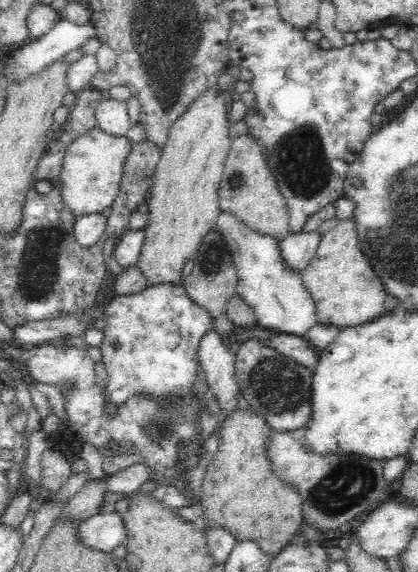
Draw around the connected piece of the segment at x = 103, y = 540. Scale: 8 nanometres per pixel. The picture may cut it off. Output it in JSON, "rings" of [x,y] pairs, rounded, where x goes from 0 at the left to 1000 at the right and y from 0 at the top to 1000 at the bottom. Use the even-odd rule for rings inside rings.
{"rings":[[[270,893],[261,897],[237,897],[203,907],[187,927],[194,949],[232,960],[234,963],[268,965],[285,953],[299,953],[304,944],[304,925],[297,918],[292,899]]]}

